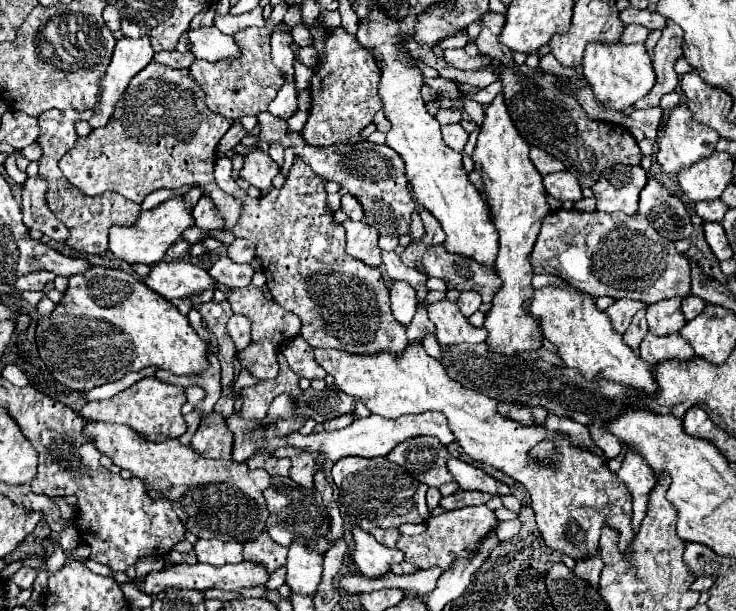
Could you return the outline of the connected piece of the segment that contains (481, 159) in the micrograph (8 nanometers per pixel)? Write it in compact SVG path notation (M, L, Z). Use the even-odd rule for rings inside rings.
M498 94L484 110L484 122L478 134L472 160L474 160L474 172L482 176L486 202L492 212L492 222L500 236L498 242L500 248L494 268L496 274L502 278L502 286L494 294L492 308L488 310L484 320L484 328L488 330L486 344L490 350L506 358L518 356L528 350L538 352L544 340L540 330L540 320L530 310L526 310L526 304L532 300L534 294L532 288L534 270L530 264L530 252L538 238L542 220L548 212L552 212L552 208L548 204L548 194L542 188L542 176L536 172L534 164L530 162L528 152L530 152L528 142L514 128L504 106L504 96Z

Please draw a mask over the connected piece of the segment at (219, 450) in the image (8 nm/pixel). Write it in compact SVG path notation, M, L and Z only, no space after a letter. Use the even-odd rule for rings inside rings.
M212 412L204 418L192 438L192 448L204 458L232 460L232 432L228 430L224 418Z

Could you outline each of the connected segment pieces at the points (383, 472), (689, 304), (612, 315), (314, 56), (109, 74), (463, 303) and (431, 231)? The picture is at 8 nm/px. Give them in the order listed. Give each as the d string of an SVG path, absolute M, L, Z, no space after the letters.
M342 458L332 466L334 484L340 490L340 506L360 518L368 520L380 528L400 526L404 522L424 522L428 518L426 508L426 490L428 486L420 484L398 464L392 464L386 458Z
M690 294L688 298L684 298L684 300L682 300L682 312L684 312L686 320L696 318L704 308L706 308L706 302L704 302L700 296Z
M622 298L622 300L616 300L616 302L606 310L606 314L608 314L608 318L610 318L614 330L620 332L620 334L624 334L626 328L630 326L632 316L634 316L638 310L642 310L642 308L648 308L648 306L642 304L640 300L626 300L626 298Z
M306 46L306 48L300 48L302 52L300 54L296 54L296 58L302 62L302 64L306 64L306 66L314 66L316 64L316 60L318 60L318 52L316 52L316 48L314 46Z
M120 38L114 48L114 58L98 82L100 96L98 104L94 106L94 116L88 120L92 128L106 126L110 120L116 102L120 100L122 92L126 90L128 82L152 60L154 50L148 38Z
M462 292L458 298L458 308L466 318L470 318L478 310L480 304L482 304L482 300L480 300L478 292Z
M422 210L420 216L422 216L424 228L426 228L426 236L424 236L426 244L442 244L444 238L446 238L446 234L444 234L442 226L438 224L438 220L430 212L426 212L426 210Z

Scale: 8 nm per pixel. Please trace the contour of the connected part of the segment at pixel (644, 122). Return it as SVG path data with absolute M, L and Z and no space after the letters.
M652 106L646 110L634 110L630 116L626 116L626 126L640 128L646 134L646 138L656 140L662 116L664 116L664 110L660 106Z

